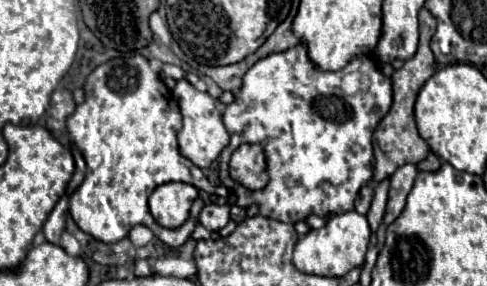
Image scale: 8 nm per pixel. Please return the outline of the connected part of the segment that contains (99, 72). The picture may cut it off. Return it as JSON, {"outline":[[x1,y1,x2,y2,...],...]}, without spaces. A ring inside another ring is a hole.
{"outline":[[134,55,130,59,112,59,104,65,98,65,88,75,84,91,86,91,86,101,78,105,72,117,68,119,70,141,82,153,88,167,82,185,70,197,70,215,84,233,104,243,116,243,124,239,130,227,138,223,154,231,160,229,160,225,154,223,152,215,148,213,148,195,158,185,168,181,194,185,196,189,206,191,208,195,229,196,230,191,226,187,210,185,202,169,194,167,186,157,180,155,176,135,182,127,182,115,180,115,178,103,174,95,168,91,168,87,162,83,158,73,150,69,148,61,142,55]]}

